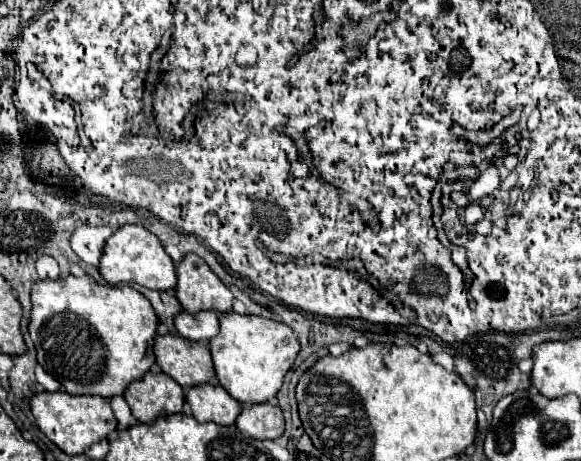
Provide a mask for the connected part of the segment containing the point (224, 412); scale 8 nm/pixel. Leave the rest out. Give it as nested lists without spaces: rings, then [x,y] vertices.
[[[218,382],[192,386],[186,392],[186,402],[198,422],[216,422],[222,426],[234,424],[242,410],[242,406]]]

